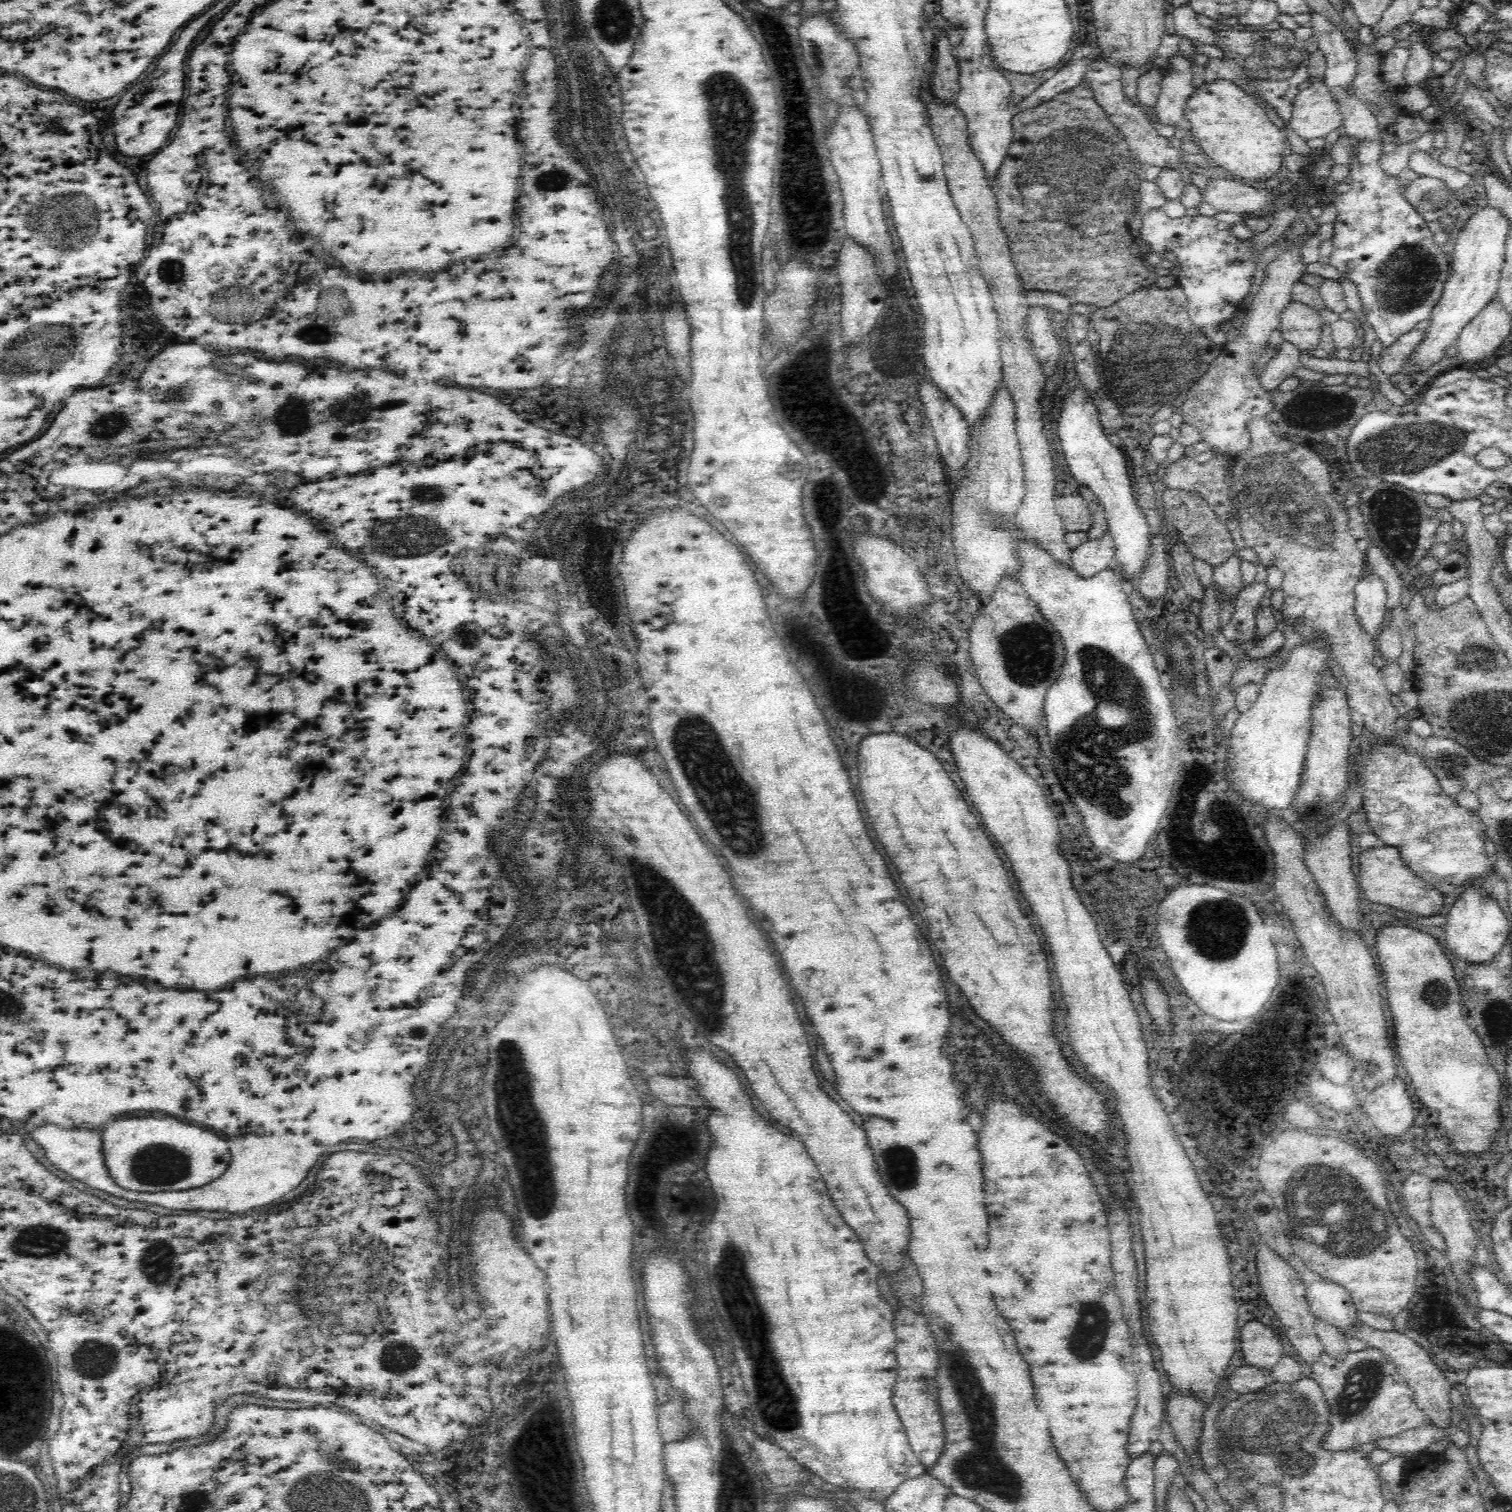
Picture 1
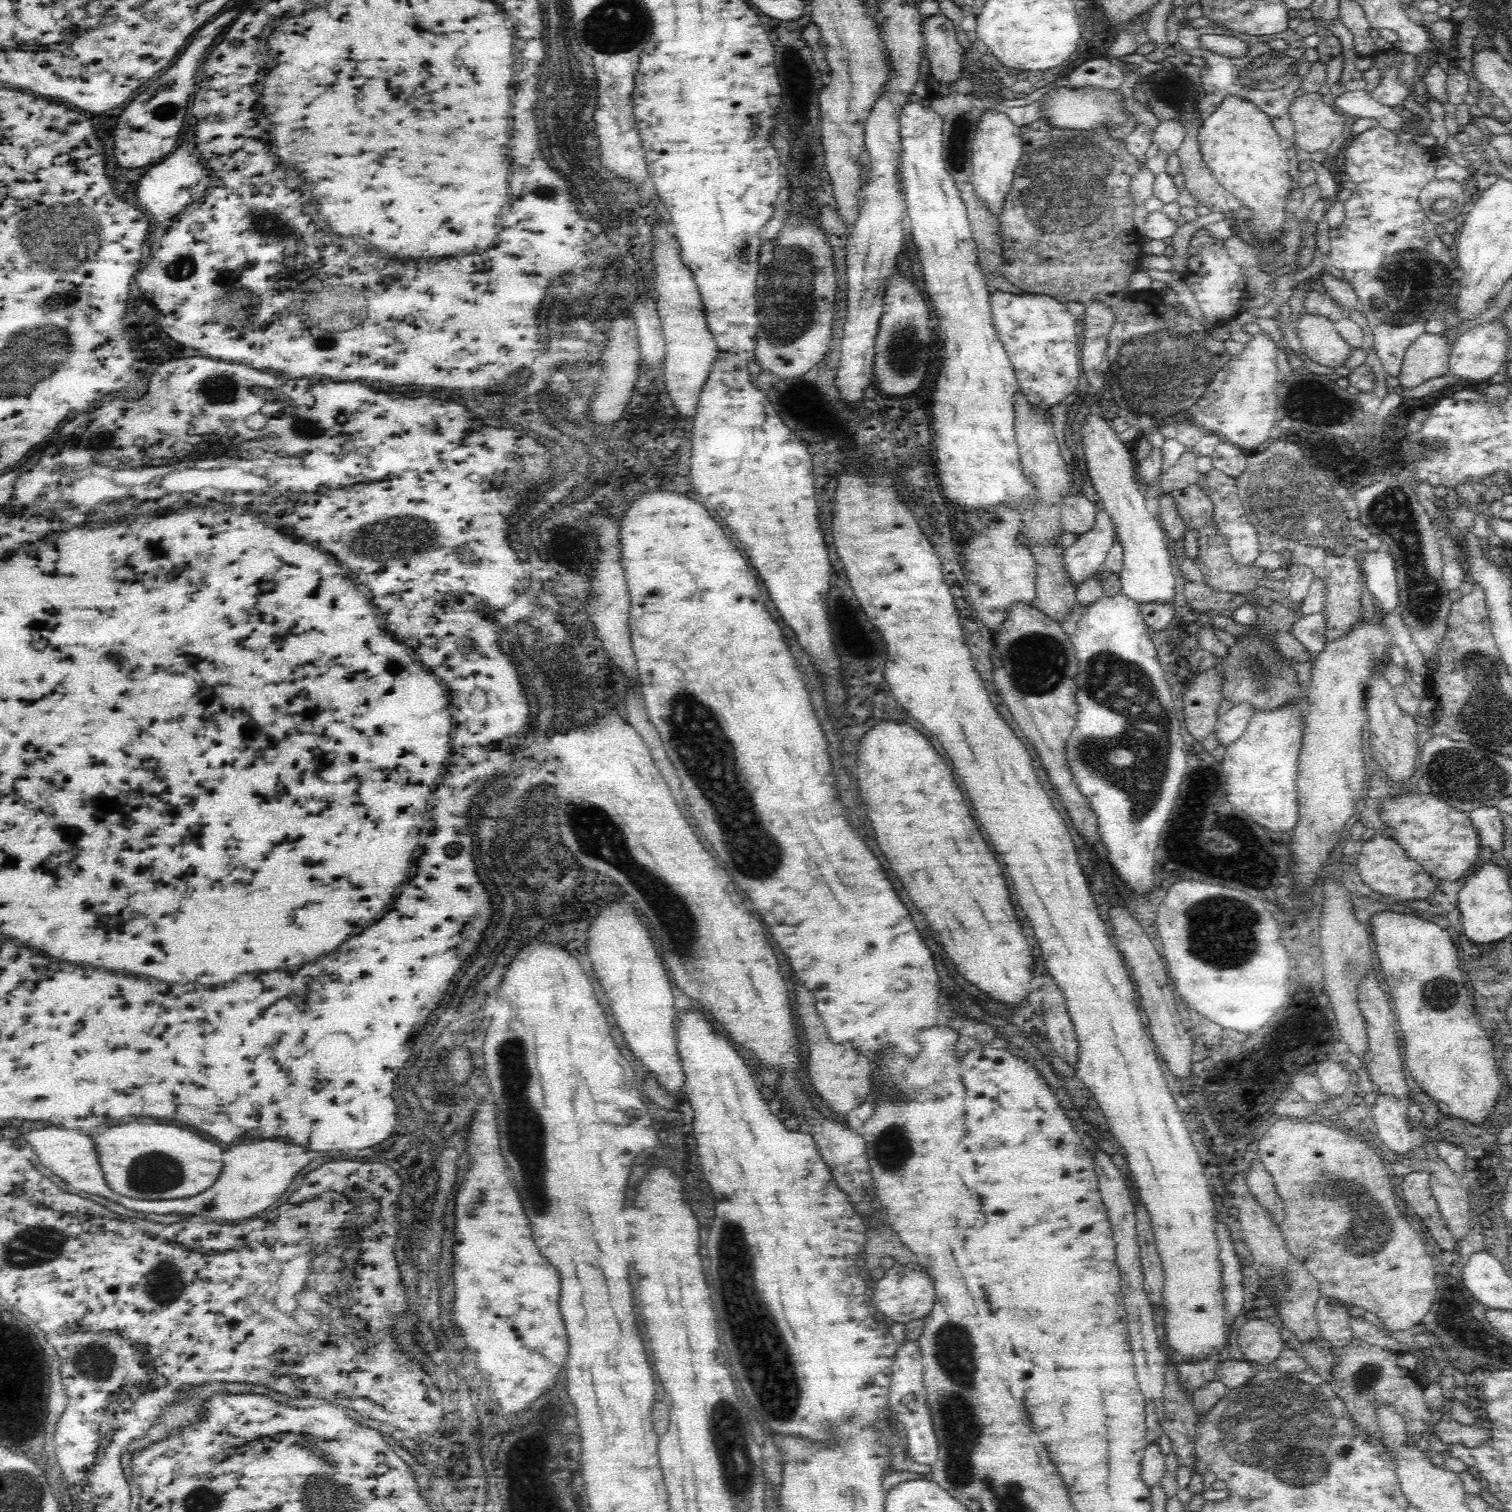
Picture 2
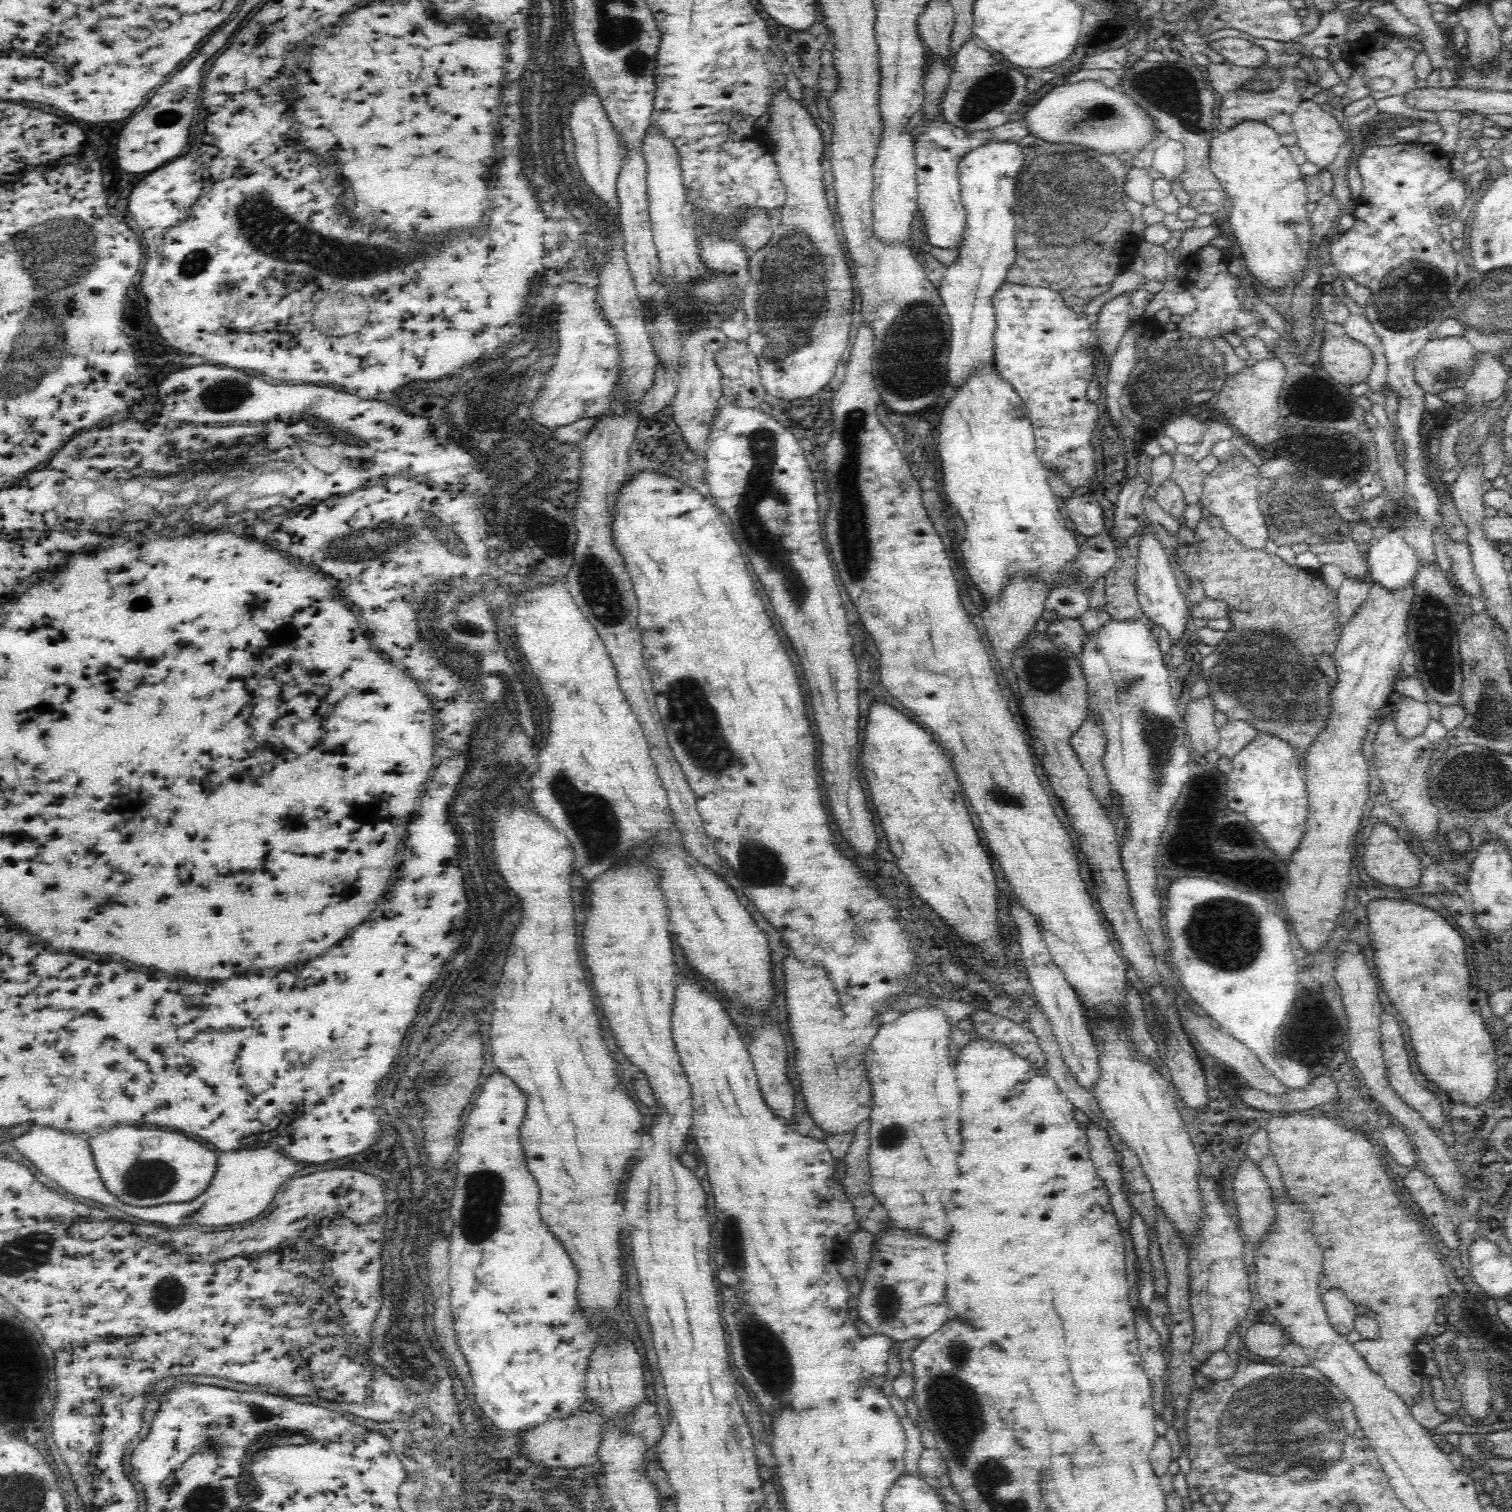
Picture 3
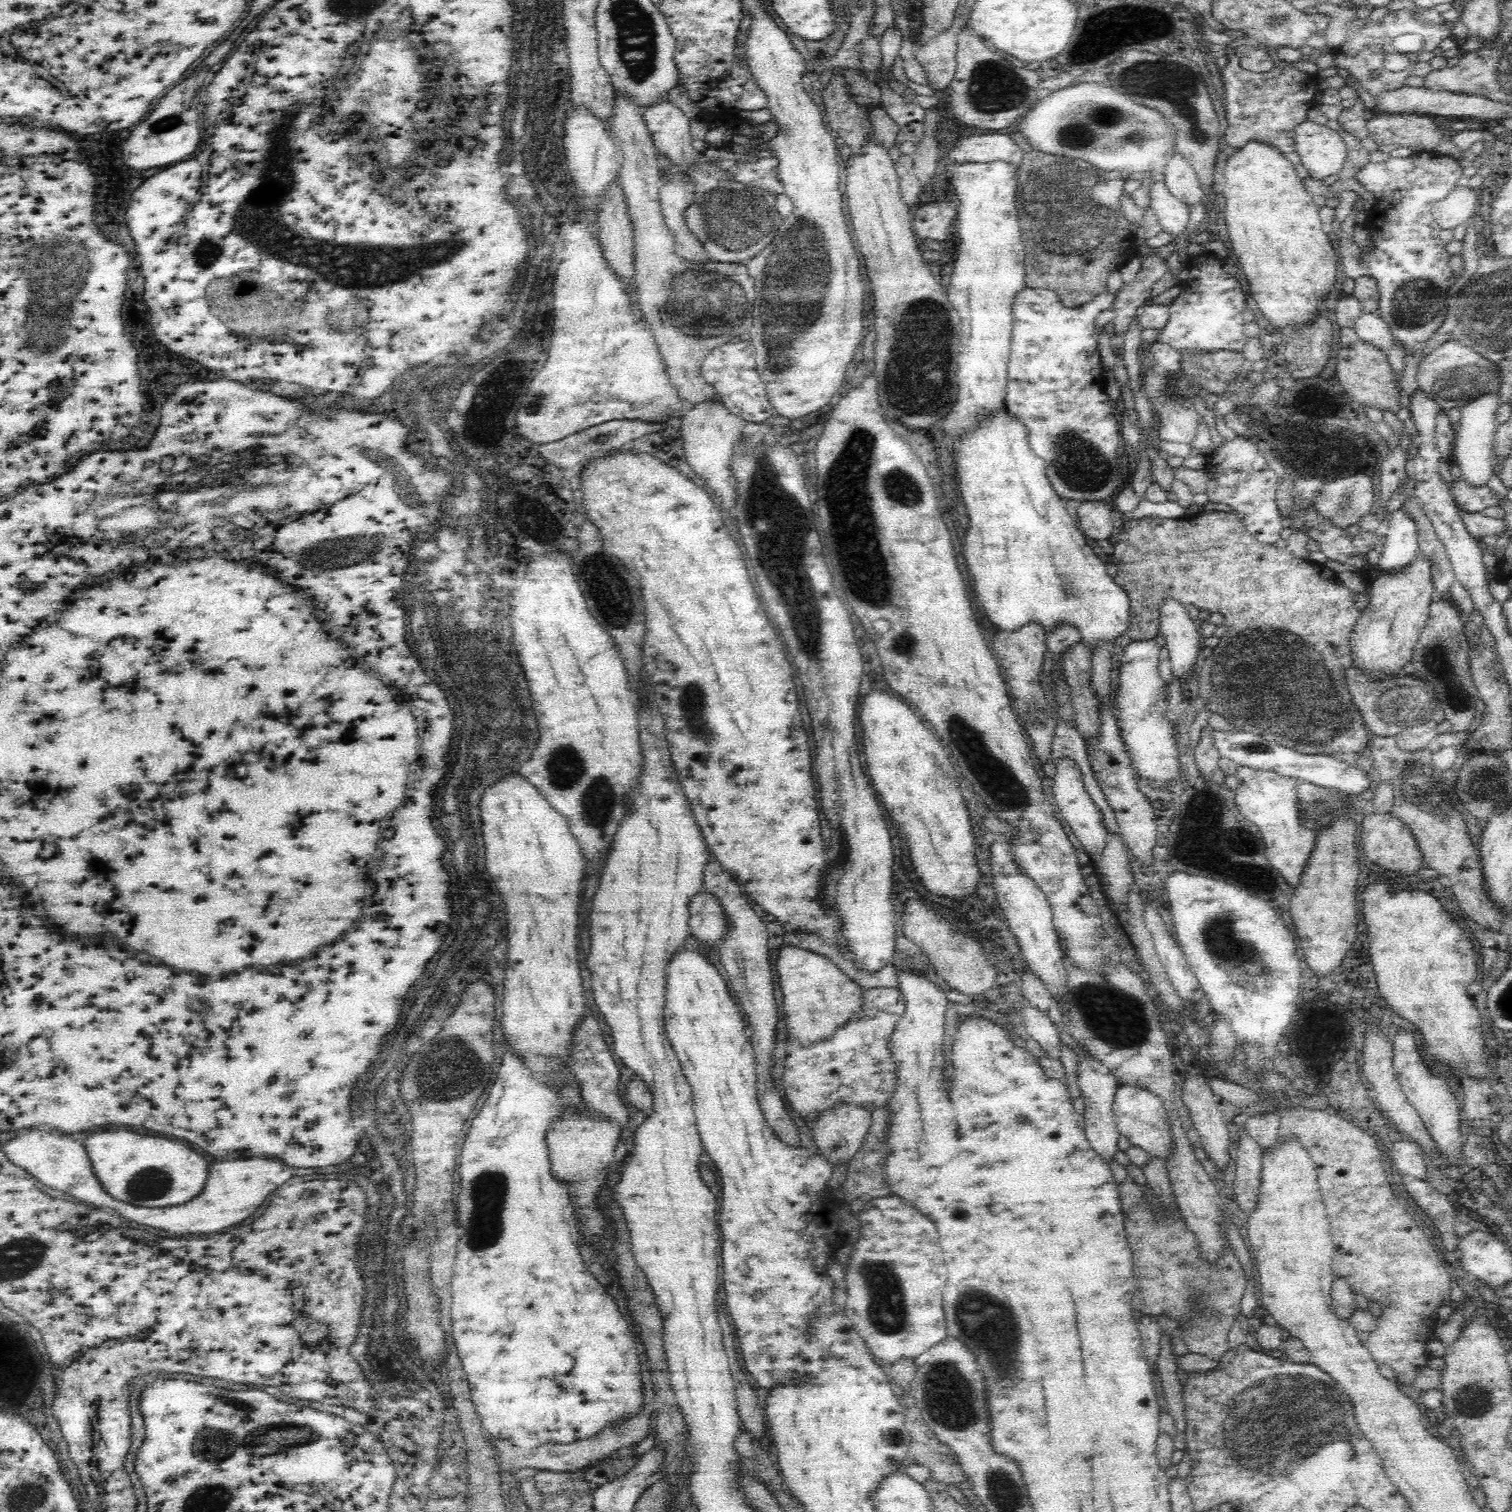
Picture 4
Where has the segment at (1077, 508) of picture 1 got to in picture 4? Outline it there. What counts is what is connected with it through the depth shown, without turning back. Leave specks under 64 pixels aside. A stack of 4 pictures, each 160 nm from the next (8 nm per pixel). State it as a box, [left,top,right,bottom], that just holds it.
[1077,502,1114,540]

